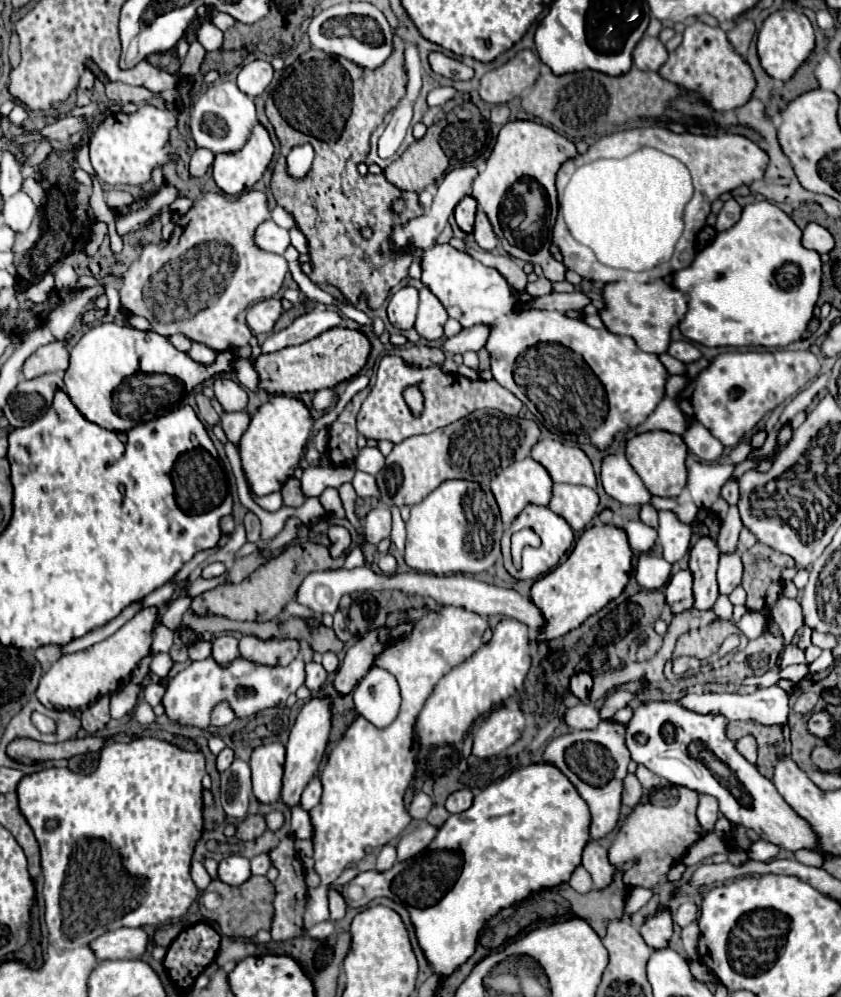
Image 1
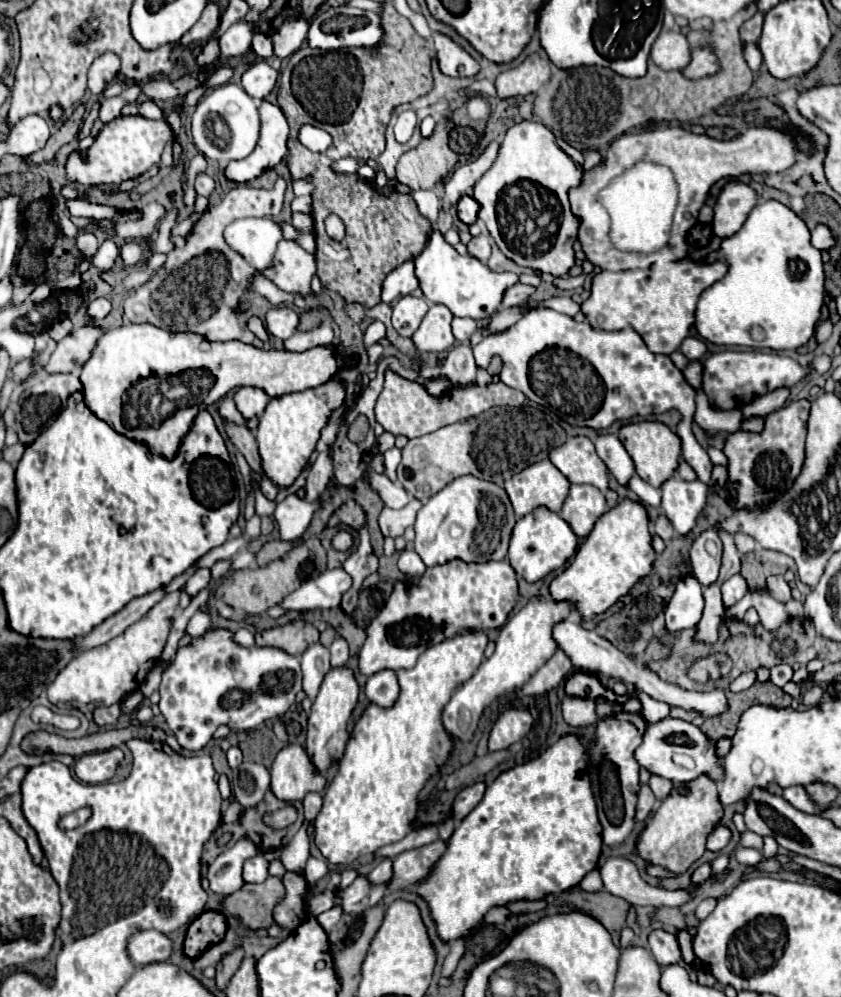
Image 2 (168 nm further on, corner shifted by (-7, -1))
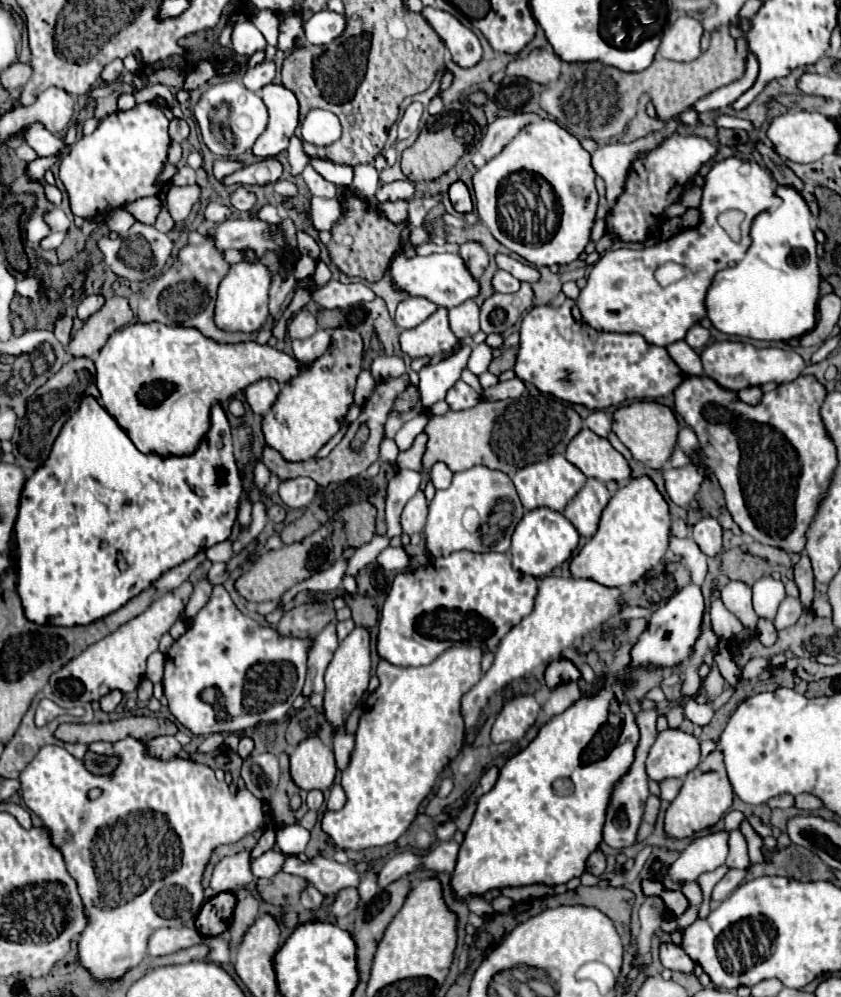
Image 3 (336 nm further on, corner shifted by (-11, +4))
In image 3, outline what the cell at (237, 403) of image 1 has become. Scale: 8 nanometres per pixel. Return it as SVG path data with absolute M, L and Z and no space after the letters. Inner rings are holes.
M260 379L250 387L246 387L244 393L252 411L258 415L266 415L280 393L280 383L276 379Z

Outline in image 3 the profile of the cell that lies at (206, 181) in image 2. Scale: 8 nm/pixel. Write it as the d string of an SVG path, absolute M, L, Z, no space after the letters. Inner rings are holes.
M218 159L216 165L214 165L214 175L216 175L216 179L224 179L226 175L230 175L230 173L242 169L242 167L246 167L246 163L242 163L242 161L236 161L236 159Z

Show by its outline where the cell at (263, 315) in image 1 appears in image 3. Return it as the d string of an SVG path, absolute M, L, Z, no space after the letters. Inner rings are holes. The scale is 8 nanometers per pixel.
M300 309L300 311L294 315L294 319L292 319L290 327L288 327L288 335L290 335L292 339L308 339L310 335L314 335L316 327L318 327L318 325L316 325L316 317L314 317L310 311Z

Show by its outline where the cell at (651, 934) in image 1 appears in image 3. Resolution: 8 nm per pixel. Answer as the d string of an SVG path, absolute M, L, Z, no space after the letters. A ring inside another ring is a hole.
M666 943L660 947L660 961L670 971L680 971L680 973L694 971L694 961L682 951L682 947L678 947L674 943Z

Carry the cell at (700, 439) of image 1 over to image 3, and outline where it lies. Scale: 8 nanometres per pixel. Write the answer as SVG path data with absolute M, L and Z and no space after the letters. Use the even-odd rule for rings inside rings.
M676 341L666 345L666 351L670 359L686 373L686 375L702 375L702 363L700 357L694 353L694 349L686 341Z

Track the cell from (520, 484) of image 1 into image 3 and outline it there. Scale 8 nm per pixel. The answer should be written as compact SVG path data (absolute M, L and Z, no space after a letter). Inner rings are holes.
M552 455L546 461L526 465L514 475L512 481L516 485L518 497L526 511L532 511L536 507L548 507L554 511L562 511L566 503L582 489L582 485L586 483L586 475L578 467L574 467L564 455Z

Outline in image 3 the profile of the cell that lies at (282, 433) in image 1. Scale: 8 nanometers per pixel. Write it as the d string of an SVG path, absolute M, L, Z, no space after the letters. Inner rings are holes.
M334 329L332 343L320 359L300 369L296 377L282 383L280 395L272 411L262 421L266 443L280 451L286 461L306 461L338 433L344 423L344 415L354 401L356 379L362 371L364 343L354 329Z

